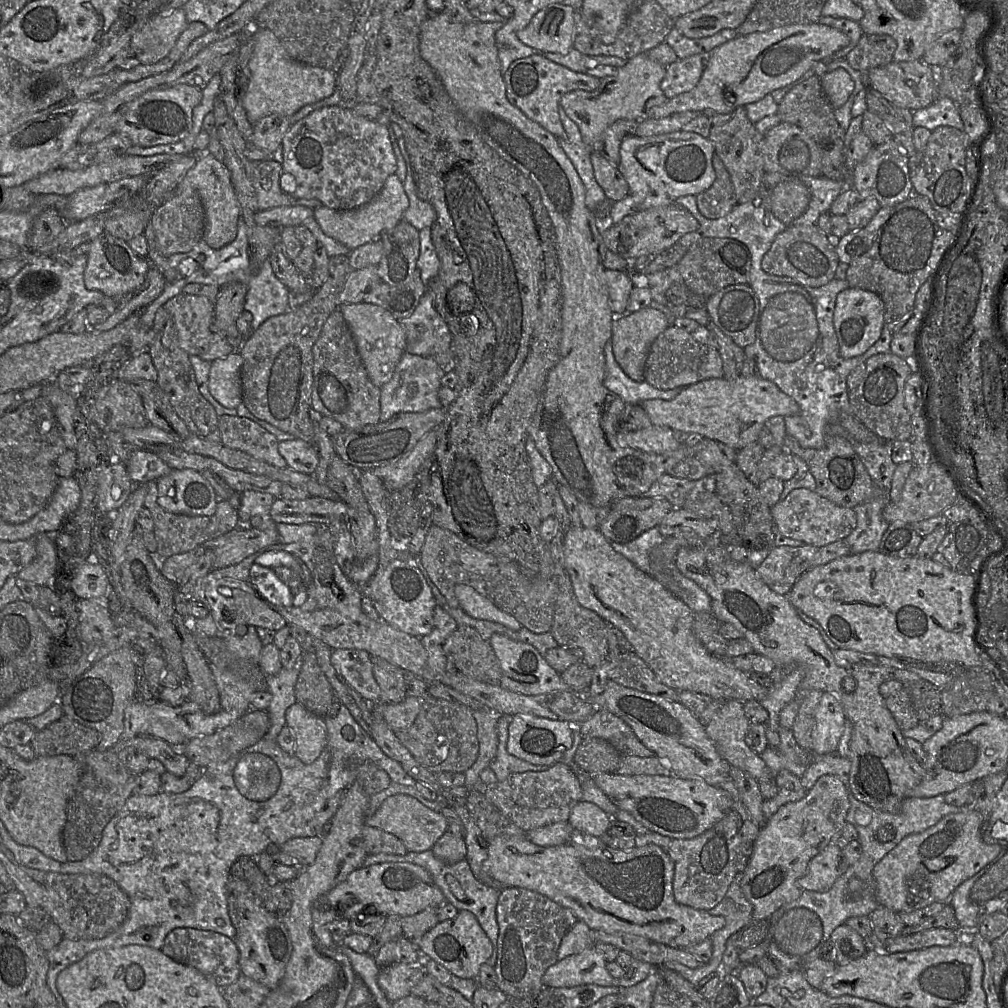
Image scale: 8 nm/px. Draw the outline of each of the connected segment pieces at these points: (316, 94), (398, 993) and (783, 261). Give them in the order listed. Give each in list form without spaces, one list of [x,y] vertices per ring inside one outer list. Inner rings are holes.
[[[254,27],[253,50],[248,63],[251,77],[242,105],[253,125],[263,117],[279,114],[292,116],[307,104],[331,96],[337,86],[337,74],[321,67],[303,64],[290,57],[272,31]]]
[[[398,962],[381,968],[377,983],[390,1003],[411,993],[412,987],[425,975],[420,965],[406,965]]]
[[[812,224],[794,225],[778,234],[764,255],[761,267],[768,274],[789,277],[802,285],[819,288],[835,278],[838,263],[833,235],[826,237],[816,224]]]

